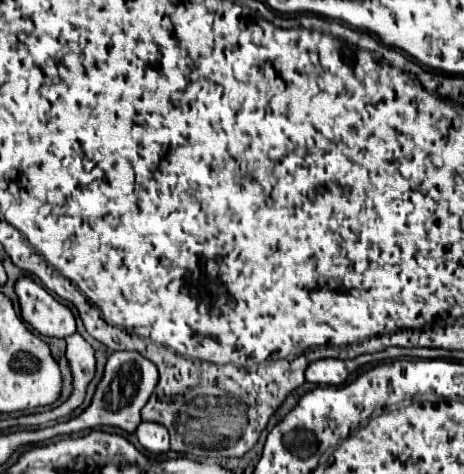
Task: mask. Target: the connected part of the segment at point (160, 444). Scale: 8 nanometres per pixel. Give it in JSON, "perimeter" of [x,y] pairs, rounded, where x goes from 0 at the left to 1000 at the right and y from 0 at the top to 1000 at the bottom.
{"perimeter":[[[306,888],[293,905],[293,922],[306,935],[310,947],[319,947],[323,956],[353,956],[366,947],[366,926],[362,926],[362,909],[358,901],[349,901],[345,892],[332,888]]]}

